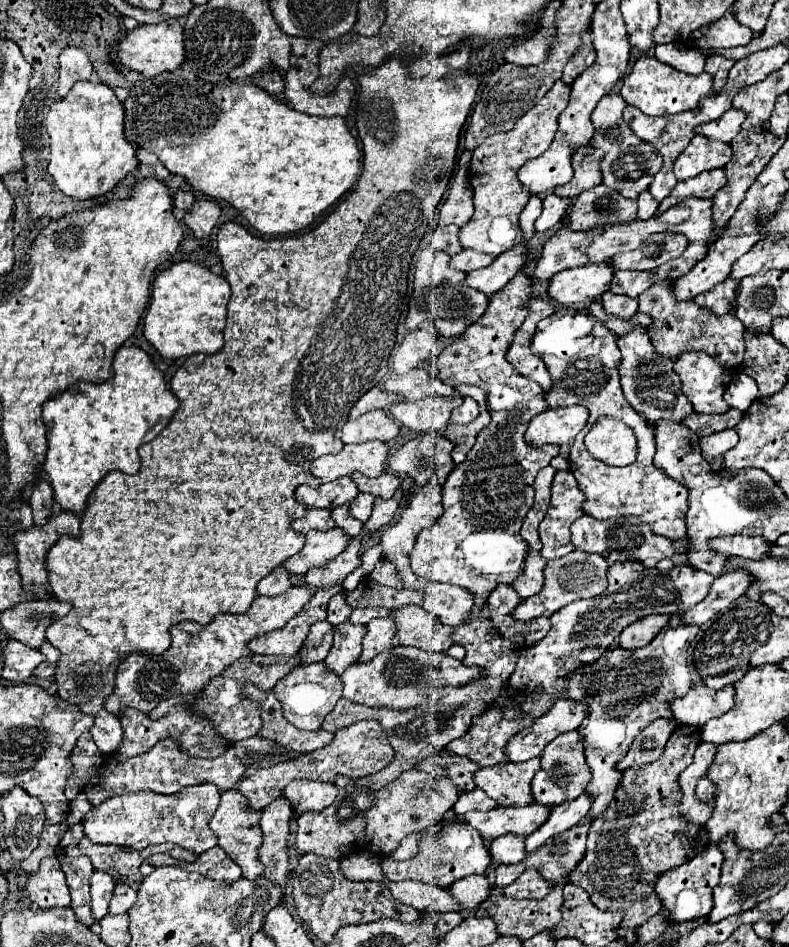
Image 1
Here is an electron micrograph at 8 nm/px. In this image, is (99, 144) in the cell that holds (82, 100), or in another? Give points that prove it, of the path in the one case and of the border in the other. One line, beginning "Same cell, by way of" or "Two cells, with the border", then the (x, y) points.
Same cell, by way of (92, 121)

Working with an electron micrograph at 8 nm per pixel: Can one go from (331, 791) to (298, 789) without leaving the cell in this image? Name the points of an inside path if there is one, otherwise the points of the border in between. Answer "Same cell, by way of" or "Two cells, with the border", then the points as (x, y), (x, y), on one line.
Same cell, by way of (315, 787)

